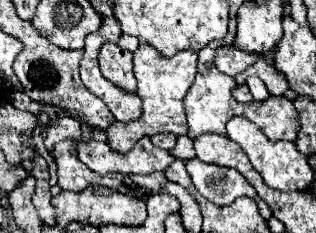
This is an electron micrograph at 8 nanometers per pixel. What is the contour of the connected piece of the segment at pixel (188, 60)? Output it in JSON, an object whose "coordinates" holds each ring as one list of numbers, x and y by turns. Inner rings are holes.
{"coordinates":[[148,43,138,45,138,49,134,51,132,63,134,63,134,75,138,81,138,93,142,99,142,117,132,121,132,123,112,123,112,127,108,127,108,131,106,131,108,145,118,153,126,153,130,147,134,147,134,143,140,137,150,137,156,133,186,135,188,125,186,125,182,101,184,101,184,97,186,97,188,89,192,87,194,77,198,73,198,67,196,67,198,65,198,53,180,51,172,57,162,57]]}

